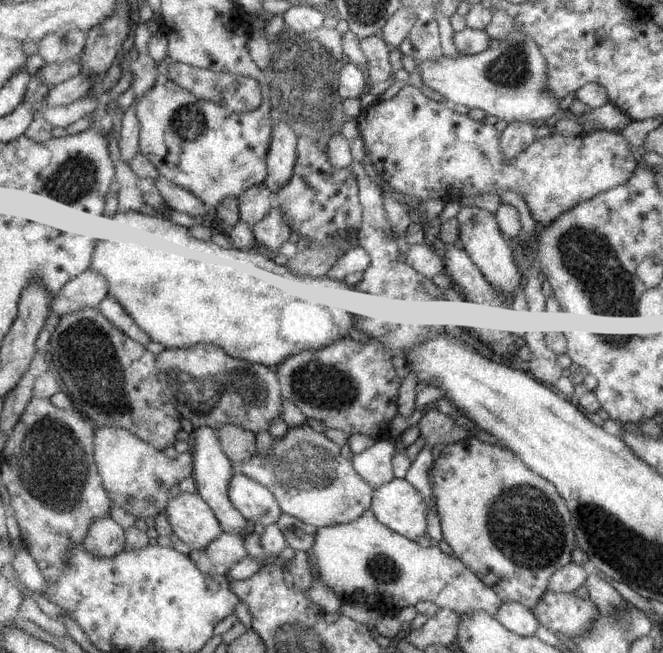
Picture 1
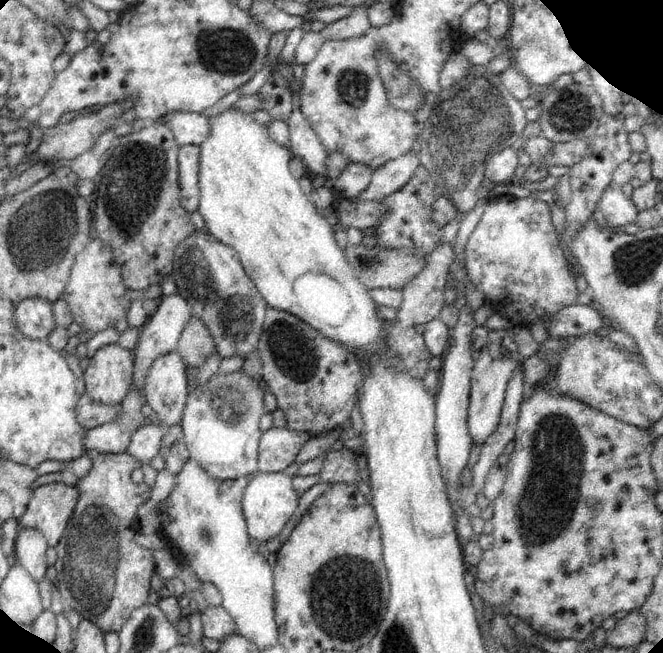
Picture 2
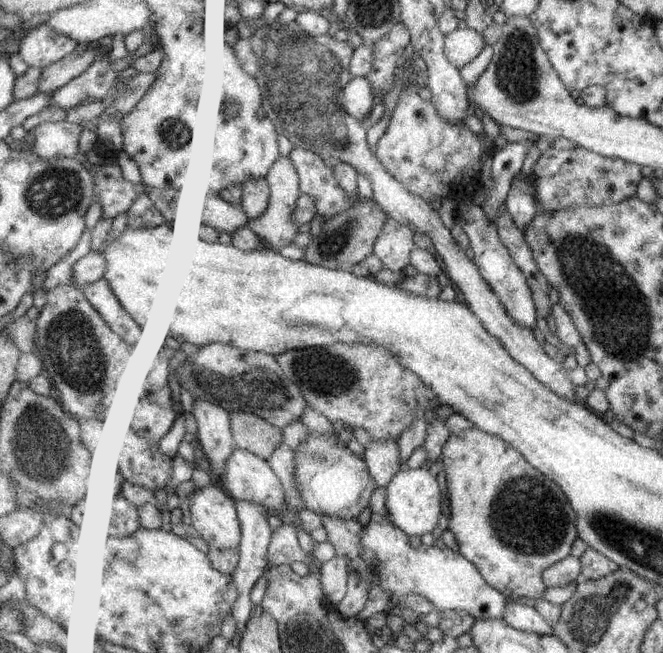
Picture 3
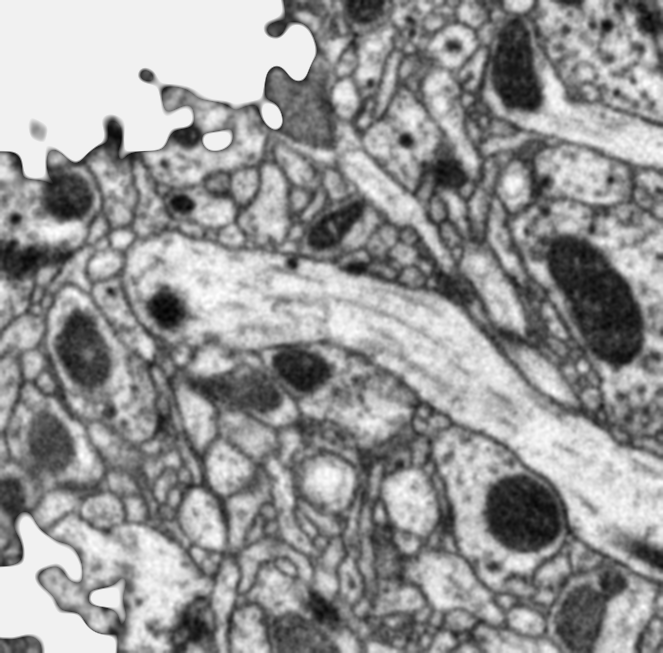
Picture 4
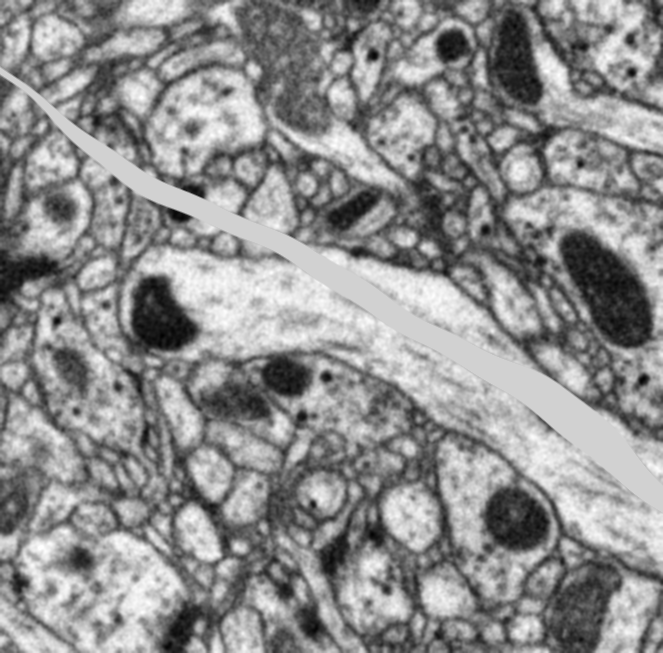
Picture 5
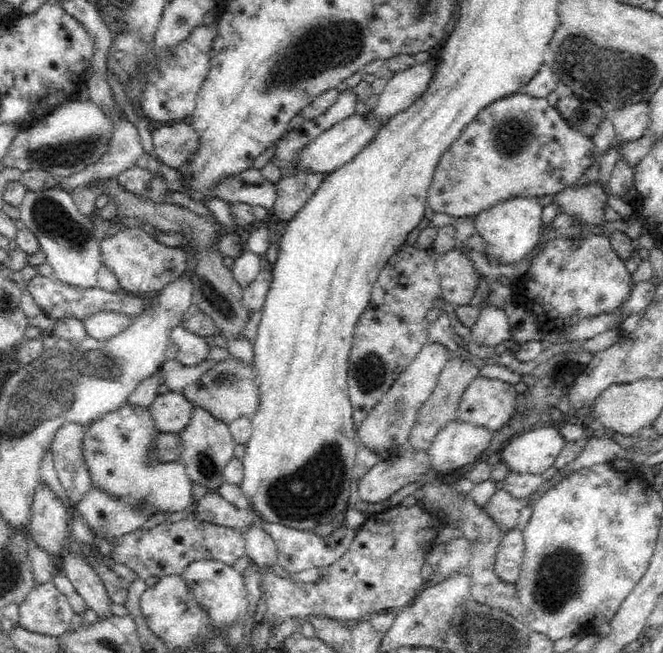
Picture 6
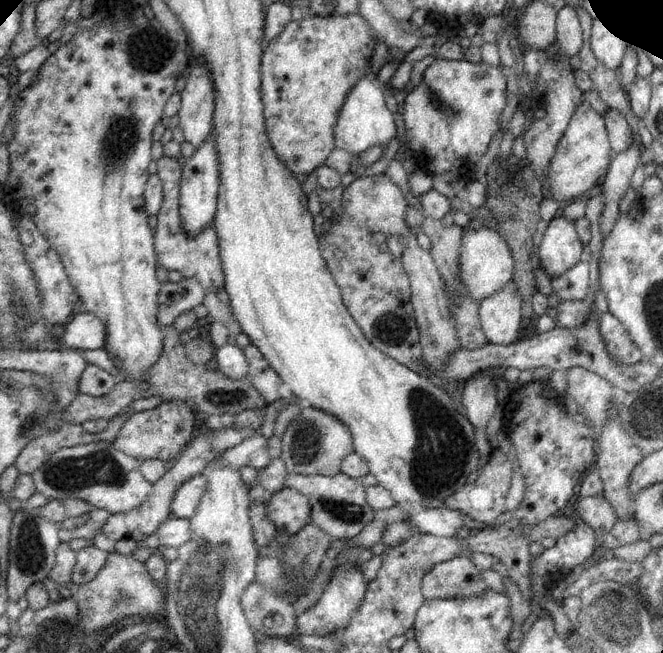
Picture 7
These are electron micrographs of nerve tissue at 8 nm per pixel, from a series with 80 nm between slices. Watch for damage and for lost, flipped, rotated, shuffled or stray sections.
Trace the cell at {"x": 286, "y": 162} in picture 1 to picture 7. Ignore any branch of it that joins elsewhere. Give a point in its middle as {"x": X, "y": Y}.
{"x": 314, "y": 441}

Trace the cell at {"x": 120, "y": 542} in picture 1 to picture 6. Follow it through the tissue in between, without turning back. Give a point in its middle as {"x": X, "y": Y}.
{"x": 510, "y": 555}

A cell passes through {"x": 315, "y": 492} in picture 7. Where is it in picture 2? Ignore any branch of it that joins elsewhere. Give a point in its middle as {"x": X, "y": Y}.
{"x": 305, "y": 144}

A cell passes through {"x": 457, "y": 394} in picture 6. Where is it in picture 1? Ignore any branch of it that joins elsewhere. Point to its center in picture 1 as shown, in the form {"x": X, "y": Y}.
{"x": 240, "y": 444}

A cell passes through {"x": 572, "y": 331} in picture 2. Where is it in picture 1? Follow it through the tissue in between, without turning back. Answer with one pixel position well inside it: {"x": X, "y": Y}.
{"x": 515, "y": 137}

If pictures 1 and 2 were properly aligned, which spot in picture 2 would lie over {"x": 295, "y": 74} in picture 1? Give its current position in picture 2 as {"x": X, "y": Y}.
{"x": 467, "y": 122}

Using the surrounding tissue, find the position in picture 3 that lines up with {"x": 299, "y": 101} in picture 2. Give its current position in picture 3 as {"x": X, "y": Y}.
{"x": 145, "y": 180}

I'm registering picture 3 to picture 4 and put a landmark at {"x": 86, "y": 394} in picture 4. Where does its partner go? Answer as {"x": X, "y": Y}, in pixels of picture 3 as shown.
{"x": 75, "y": 392}

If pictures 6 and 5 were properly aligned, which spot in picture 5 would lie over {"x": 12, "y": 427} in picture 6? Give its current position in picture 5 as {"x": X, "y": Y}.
{"x": 238, "y": 1}

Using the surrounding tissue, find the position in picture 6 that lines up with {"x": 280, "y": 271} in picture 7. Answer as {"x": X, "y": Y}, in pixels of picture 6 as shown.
{"x": 341, "y": 251}

